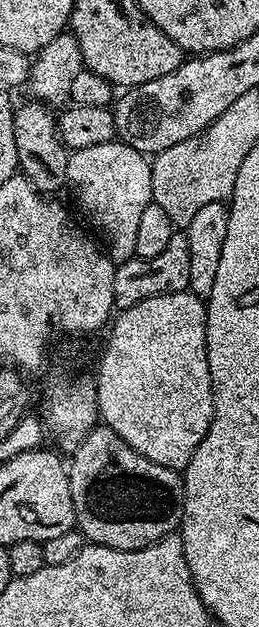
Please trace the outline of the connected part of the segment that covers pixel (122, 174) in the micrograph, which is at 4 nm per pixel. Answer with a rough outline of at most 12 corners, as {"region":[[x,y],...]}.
{"region":[[122,141],[68,154],[67,183],[112,260],[136,258],[148,156]]}

